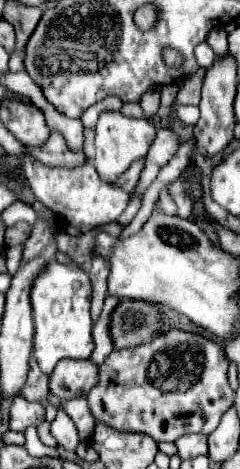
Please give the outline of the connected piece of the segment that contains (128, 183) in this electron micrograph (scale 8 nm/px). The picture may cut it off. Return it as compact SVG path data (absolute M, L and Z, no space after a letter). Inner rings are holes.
M138 160L138 162L134 162L118 180L116 180L116 186L120 186L120 188L124 188L124 192L132 192L134 190L134 186L138 184L138 178L140 178L140 172L142 172L142 168L144 168L144 160Z

